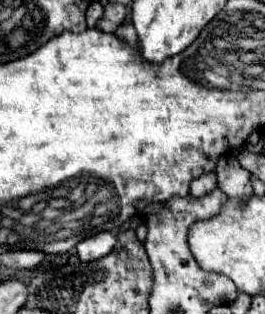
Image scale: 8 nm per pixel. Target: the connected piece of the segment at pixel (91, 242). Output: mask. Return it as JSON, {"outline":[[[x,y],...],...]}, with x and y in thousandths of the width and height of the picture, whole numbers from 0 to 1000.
{"outline":[[[392,739],[392,745],[362,745],[362,752],[340,752],[325,764],[309,764],[287,796],[294,796],[294,822],[302,834],[347,834],[347,828],[370,828],[400,809],[415,809],[438,783],[438,752],[423,739]]]}

